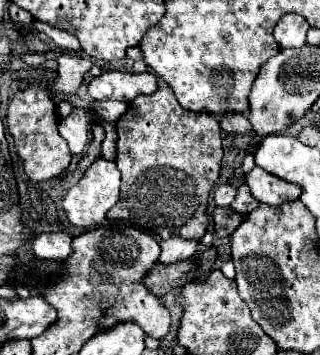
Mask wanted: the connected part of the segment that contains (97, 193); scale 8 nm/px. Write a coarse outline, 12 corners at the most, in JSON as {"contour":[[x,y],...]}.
{"contour":[[97,159],[69,189],[63,209],[97,227],[119,199],[119,169]]}

